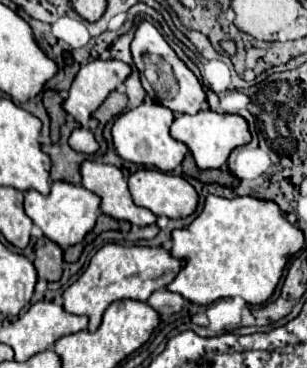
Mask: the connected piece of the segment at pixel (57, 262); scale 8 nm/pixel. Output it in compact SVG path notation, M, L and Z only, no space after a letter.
M41 237L35 243L35 269L39 279L59 281L63 269L63 251L57 243L47 237Z

